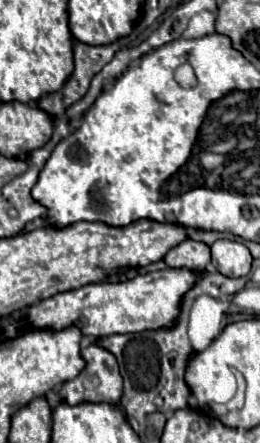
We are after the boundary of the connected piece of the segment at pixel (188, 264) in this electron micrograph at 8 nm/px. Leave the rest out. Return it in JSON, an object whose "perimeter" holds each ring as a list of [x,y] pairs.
{"perimeter":[[[184,239],[164,255],[168,267],[184,267],[190,271],[204,271],[210,265],[210,247],[200,241]]]}

